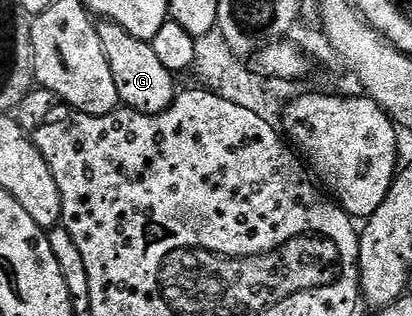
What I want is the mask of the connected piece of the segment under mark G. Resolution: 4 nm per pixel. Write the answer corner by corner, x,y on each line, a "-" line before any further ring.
108,19
98,20
96,27
99,43
103,43
103,55
107,55
107,63
111,63
111,75
115,79
115,91
119,91
121,105
147,115
159,115
171,108
179,92
178,78
163,67
150,42
135,38
119,23

